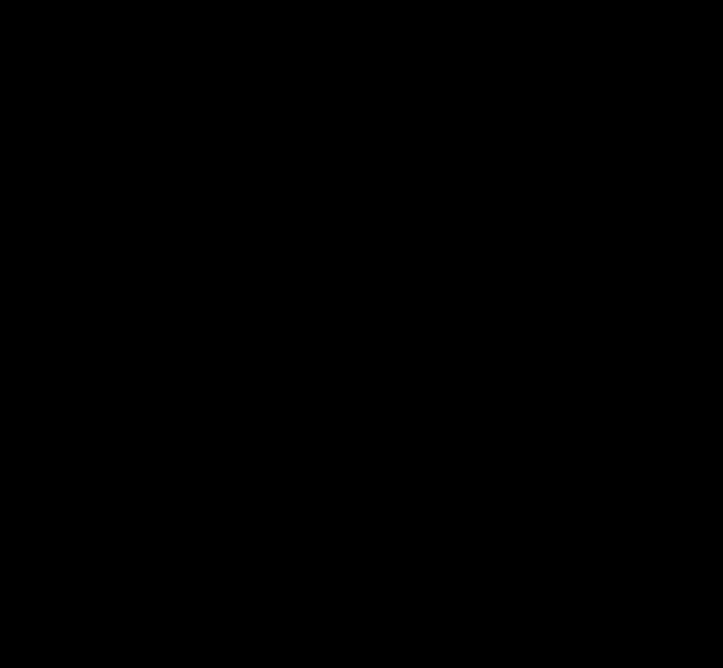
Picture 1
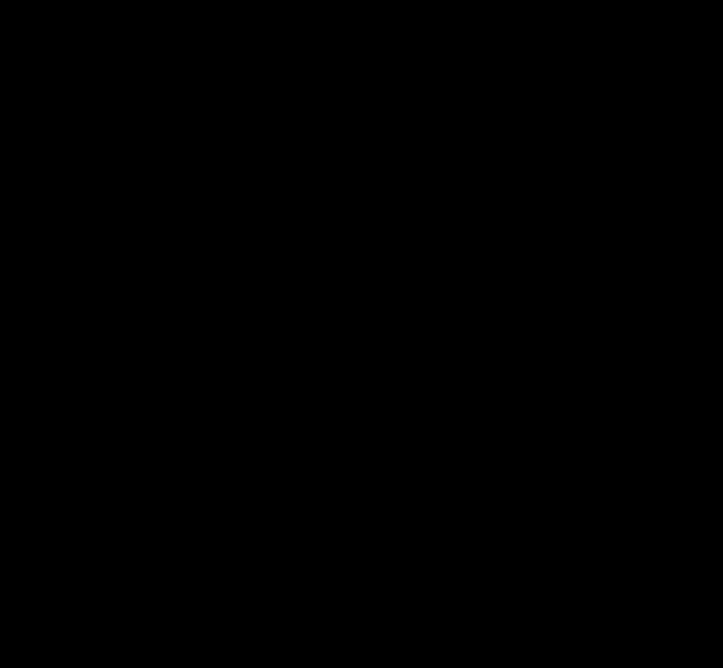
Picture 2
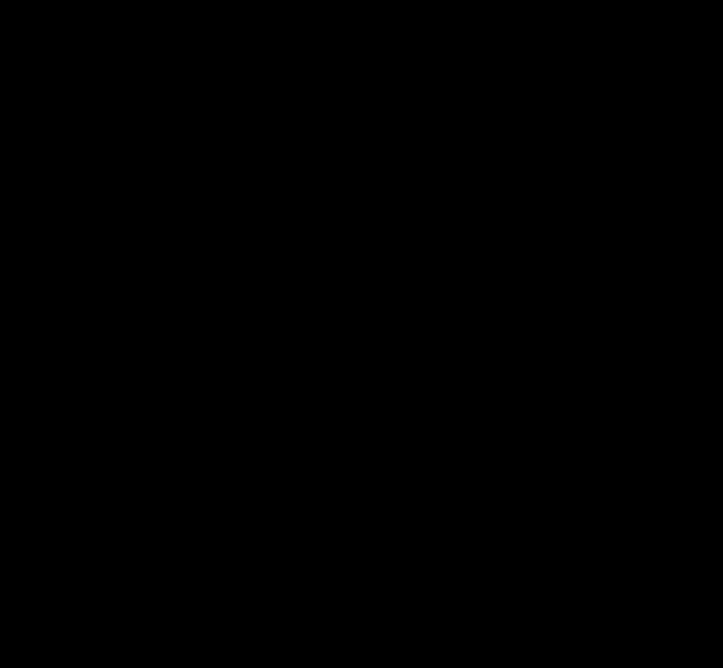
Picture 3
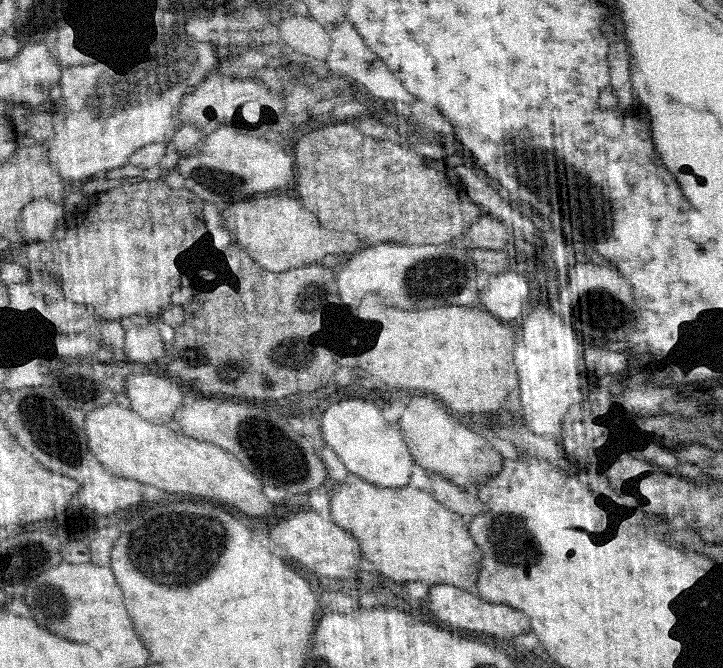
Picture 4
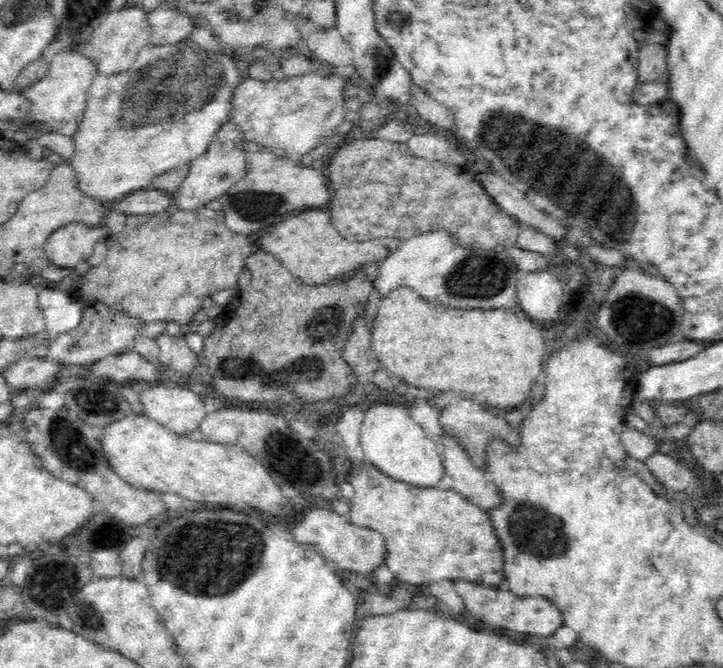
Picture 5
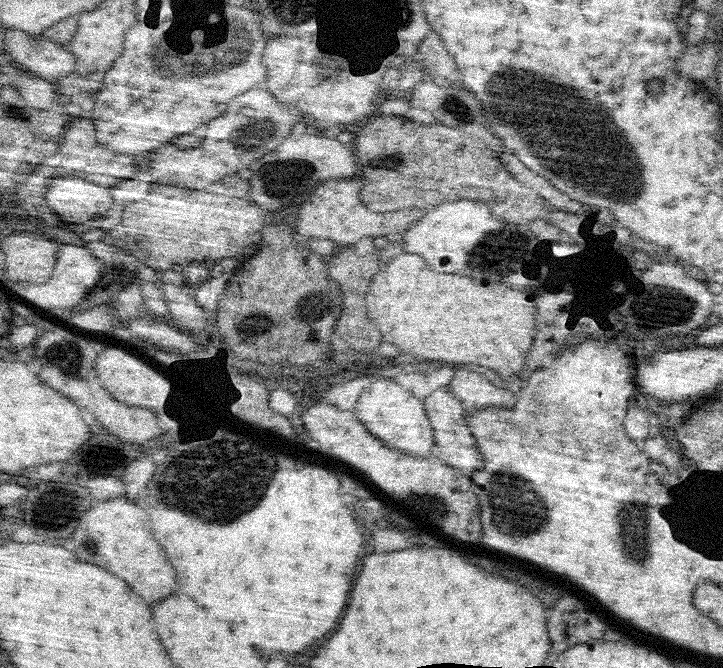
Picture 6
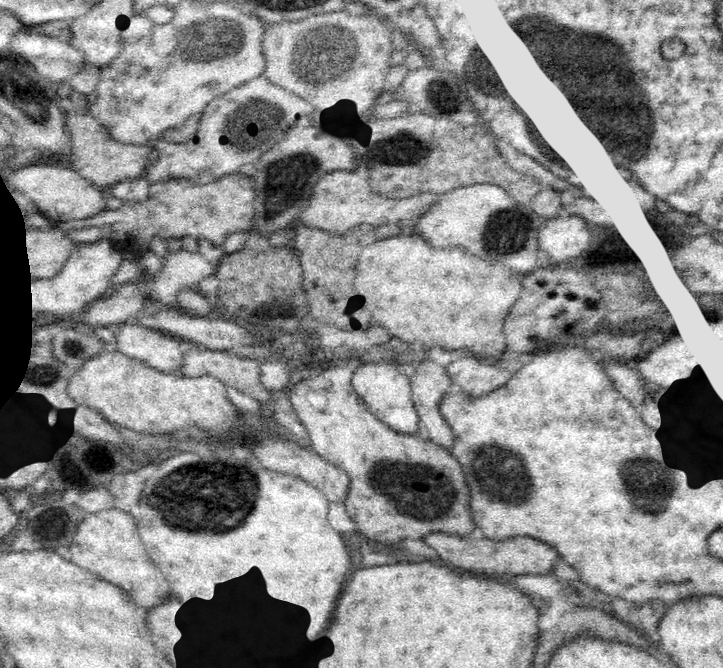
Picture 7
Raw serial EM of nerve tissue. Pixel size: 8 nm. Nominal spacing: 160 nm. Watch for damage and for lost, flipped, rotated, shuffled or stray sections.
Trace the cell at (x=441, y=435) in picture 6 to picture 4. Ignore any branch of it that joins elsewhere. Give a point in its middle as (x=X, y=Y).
(x=465, y=502)

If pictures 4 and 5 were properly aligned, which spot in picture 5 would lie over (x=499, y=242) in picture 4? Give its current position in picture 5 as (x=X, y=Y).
(x=523, y=247)

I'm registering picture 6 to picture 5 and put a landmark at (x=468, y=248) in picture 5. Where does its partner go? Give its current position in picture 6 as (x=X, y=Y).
(x=479, y=226)

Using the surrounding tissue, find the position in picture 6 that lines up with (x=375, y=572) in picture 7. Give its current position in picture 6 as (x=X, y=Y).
(x=389, y=552)

